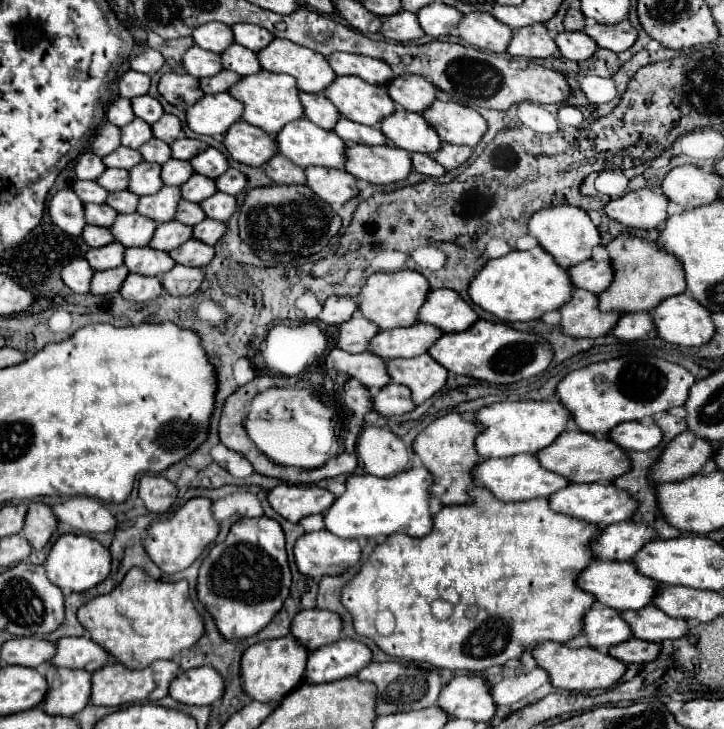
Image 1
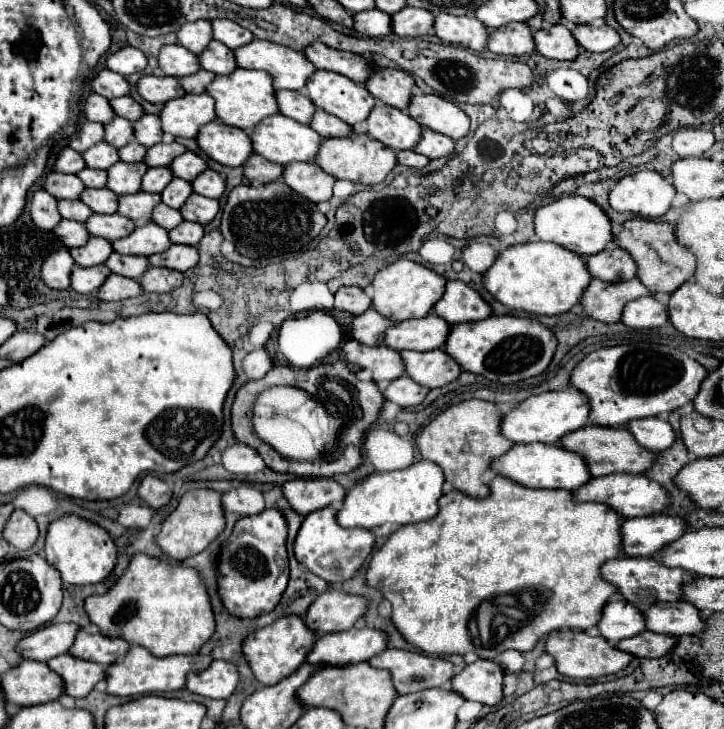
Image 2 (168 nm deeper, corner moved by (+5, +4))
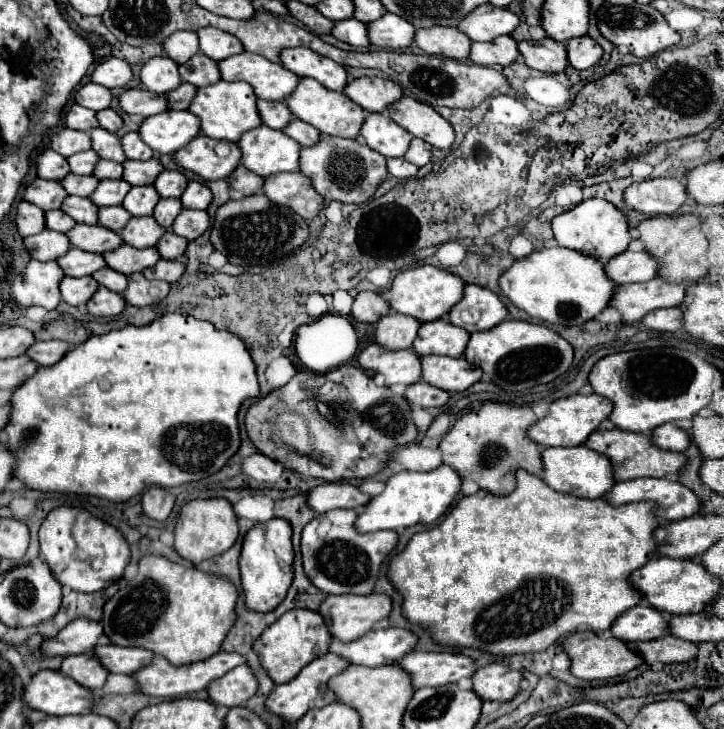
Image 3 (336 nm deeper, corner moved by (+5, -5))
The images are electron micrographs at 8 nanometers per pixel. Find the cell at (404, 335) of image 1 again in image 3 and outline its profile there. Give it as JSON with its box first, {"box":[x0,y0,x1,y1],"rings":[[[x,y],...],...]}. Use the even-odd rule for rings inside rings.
{"box":[414,319,470,357],"rings":[[[444,319],[422,323],[414,351],[418,355],[450,355],[460,357],[470,341],[470,333],[462,327],[456,327]]]}

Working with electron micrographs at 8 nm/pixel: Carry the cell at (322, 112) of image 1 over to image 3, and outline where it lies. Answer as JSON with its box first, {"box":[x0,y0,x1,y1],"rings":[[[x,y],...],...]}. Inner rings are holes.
{"box":[256,99,292,129],"rings":[[[258,99],[256,109],[258,109],[258,115],[260,115],[262,123],[266,123],[272,129],[284,129],[288,125],[288,121],[292,119],[292,115],[288,115],[288,109],[284,107],[282,101]]]}

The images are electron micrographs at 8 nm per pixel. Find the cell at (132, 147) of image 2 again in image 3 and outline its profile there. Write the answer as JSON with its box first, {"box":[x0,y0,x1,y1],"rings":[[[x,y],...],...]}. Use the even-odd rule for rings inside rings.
{"box":[92,159,122,181],"rings":[[[100,159],[100,161],[96,163],[92,175],[94,175],[96,179],[100,179],[100,181],[104,181],[104,179],[120,179],[120,177],[122,177],[122,165]]]}

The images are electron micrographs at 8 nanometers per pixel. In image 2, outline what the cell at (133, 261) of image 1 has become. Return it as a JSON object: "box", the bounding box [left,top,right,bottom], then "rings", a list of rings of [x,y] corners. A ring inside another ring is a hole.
{"box":[106,252,150,278],"rings":[[[114,252],[106,264],[112,272],[120,276],[128,276],[128,278],[140,278],[150,266],[146,256],[124,256],[118,252]]]}

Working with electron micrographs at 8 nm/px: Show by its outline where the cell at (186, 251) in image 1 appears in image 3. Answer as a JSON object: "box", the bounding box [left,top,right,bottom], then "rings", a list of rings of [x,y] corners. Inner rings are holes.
{"box":[144,259,184,283],"rings":[[[160,259],[154,267],[148,267],[144,271],[144,277],[146,279],[160,279],[160,281],[166,281],[166,283],[176,283],[184,273],[184,263],[182,261],[164,261]]]}

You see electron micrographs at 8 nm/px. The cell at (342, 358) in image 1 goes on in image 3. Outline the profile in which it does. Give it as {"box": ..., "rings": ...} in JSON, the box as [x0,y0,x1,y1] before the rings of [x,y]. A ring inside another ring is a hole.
{"box":[358,343,422,387],"rings":[[[372,343],[358,355],[358,363],[366,371],[382,373],[388,387],[394,383],[412,385],[422,379],[420,355],[416,355],[412,349],[390,351],[378,343]]]}

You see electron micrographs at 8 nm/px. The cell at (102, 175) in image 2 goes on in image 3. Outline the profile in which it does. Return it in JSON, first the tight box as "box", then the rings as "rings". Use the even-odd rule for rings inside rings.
{"box":[60,173,98,197],"rings":[[[68,173],[60,181],[60,185],[66,189],[68,195],[78,195],[78,197],[88,197],[96,189],[96,183],[98,183],[98,179],[94,175],[80,177],[80,175],[72,175],[72,173]]]}

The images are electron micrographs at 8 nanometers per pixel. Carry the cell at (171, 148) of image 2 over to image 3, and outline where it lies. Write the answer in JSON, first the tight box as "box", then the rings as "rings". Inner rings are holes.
{"box":[122,157,164,187],"rings":[[[156,157],[150,159],[150,161],[124,161],[122,165],[124,165],[122,179],[128,181],[132,187],[152,185],[156,175],[164,169]]]}

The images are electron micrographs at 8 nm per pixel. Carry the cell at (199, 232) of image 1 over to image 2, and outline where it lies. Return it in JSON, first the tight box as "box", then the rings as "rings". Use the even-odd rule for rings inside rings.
{"box":[170,222,204,246],"rings":[[[182,222],[174,230],[170,230],[170,240],[174,244],[188,244],[188,246],[198,246],[204,236],[204,226],[198,222]]]}

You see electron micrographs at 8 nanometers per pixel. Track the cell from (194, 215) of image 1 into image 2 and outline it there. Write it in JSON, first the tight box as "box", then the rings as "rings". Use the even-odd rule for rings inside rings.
{"box":[152,204,184,230],"rings":[[[166,204],[156,206],[156,210],[152,212],[152,222],[156,222],[158,226],[162,226],[162,228],[166,228],[166,230],[176,228],[182,220],[184,220],[184,218],[182,218],[180,210],[170,208],[170,206],[166,206]]]}

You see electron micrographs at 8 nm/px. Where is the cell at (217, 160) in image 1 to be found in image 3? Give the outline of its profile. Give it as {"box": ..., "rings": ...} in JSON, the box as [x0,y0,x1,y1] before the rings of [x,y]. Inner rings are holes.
{"box":[154,171,188,199],"rings":[[[162,171],[154,181],[154,189],[162,199],[180,197],[186,185],[188,185],[188,179],[180,171]]]}

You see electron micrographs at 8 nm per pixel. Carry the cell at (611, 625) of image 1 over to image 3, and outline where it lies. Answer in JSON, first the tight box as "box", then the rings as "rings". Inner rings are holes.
{"box":[610,605,668,643],"rings":[[[636,605],[618,617],[610,631],[614,637],[626,643],[650,641],[668,633],[668,621],[668,615],[664,615],[662,611],[648,605]]]}

